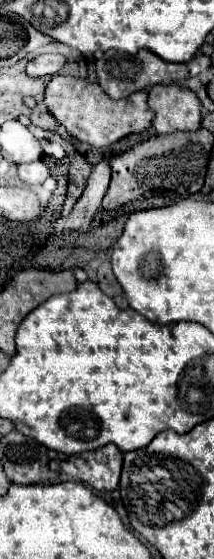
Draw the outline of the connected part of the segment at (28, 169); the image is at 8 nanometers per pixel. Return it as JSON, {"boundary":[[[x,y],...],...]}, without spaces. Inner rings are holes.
{"boundary":[[[33,161],[33,163],[19,165],[17,173],[19,173],[21,181],[25,181],[27,185],[41,185],[49,177],[49,169],[43,161]]]}

